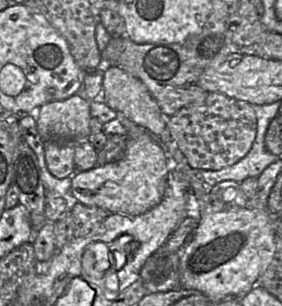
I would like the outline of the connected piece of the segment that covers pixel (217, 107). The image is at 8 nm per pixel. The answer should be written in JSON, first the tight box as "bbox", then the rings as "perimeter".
{"bbox":[165,92,257,170],"perimeter":[[[208,92],[202,102],[189,104],[173,116],[165,117],[172,139],[193,169],[221,170],[226,168],[246,156],[256,138],[257,118],[253,105],[217,92]]]}

